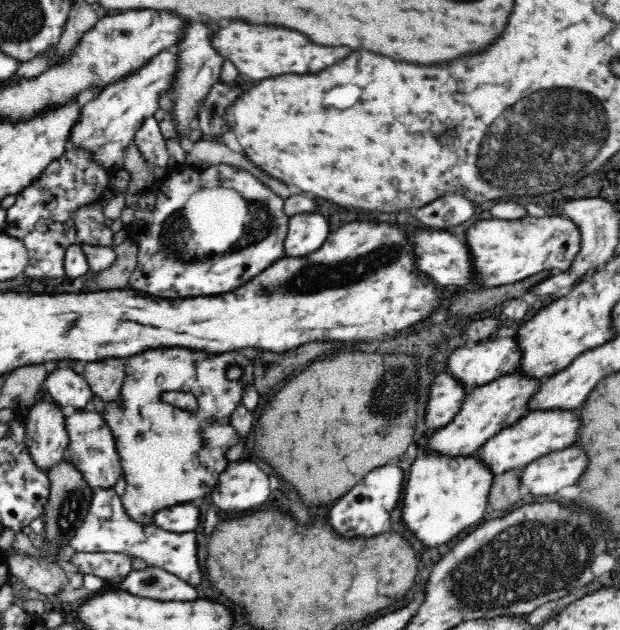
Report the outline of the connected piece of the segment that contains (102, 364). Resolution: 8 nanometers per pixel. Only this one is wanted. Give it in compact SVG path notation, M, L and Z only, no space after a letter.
M105 358L84 363L83 377L91 386L95 397L105 403L114 401L120 395L126 378L126 358Z

